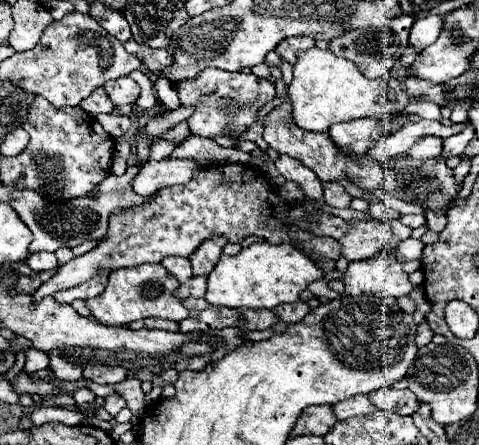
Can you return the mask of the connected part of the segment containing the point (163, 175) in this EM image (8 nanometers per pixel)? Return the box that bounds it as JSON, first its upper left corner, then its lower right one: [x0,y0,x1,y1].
[132,160,202,196]

